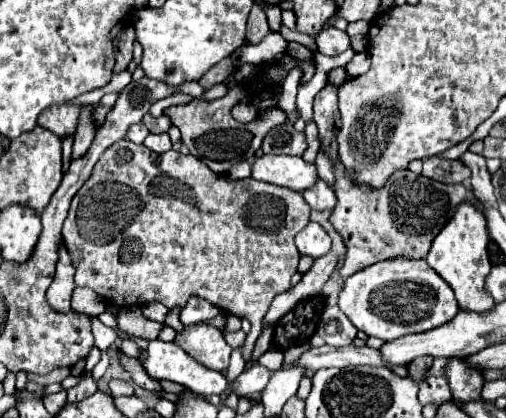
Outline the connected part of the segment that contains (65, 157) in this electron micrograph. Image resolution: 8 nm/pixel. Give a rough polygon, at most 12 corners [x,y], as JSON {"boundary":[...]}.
{"boundary":[[73,136],[62,139],[62,172],[71,163]]}

